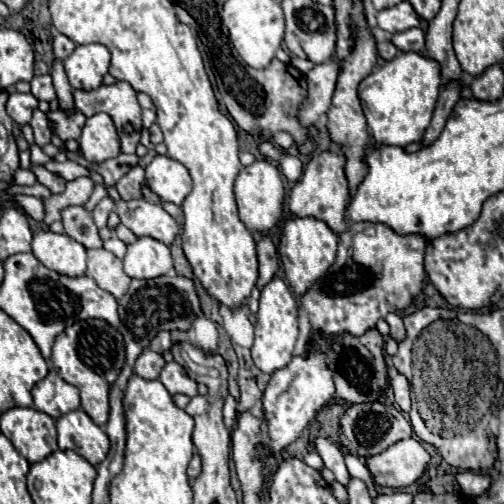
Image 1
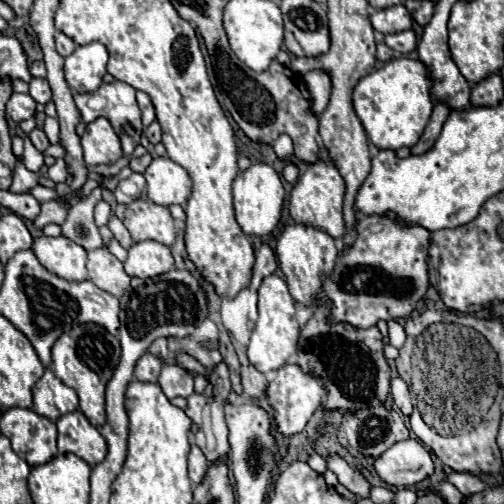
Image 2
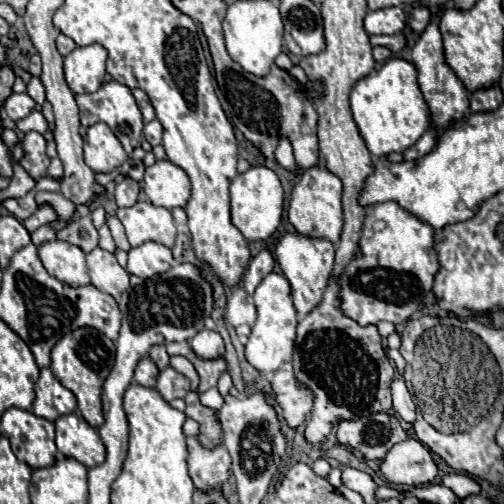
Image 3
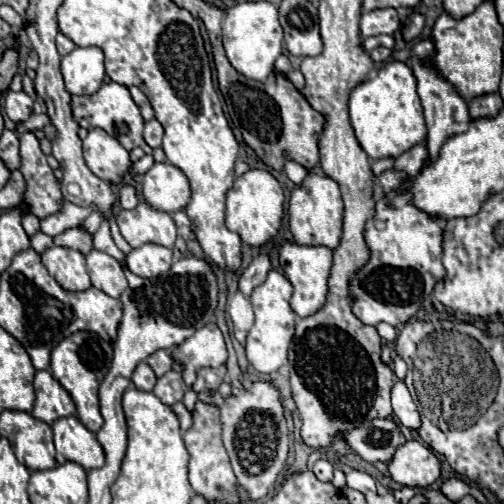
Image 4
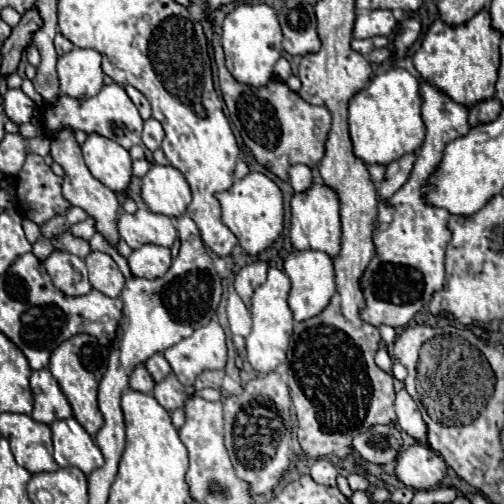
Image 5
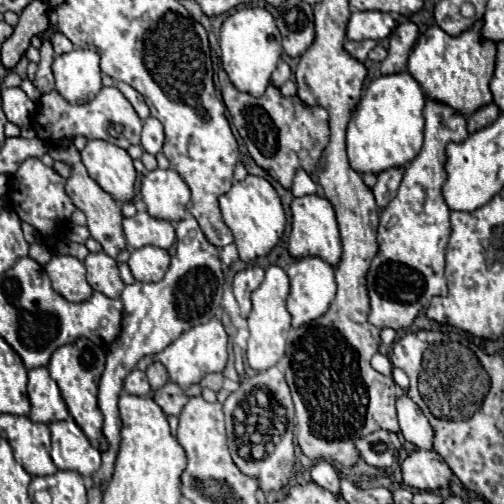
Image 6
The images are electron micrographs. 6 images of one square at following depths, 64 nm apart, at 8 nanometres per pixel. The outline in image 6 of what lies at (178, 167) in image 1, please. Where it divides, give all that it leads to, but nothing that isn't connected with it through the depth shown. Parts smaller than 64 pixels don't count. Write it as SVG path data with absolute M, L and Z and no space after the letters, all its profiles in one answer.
M176 170L148 172L142 180L142 198L150 216L158 220L182 220L186 216L186 204L190 202L190 188Z

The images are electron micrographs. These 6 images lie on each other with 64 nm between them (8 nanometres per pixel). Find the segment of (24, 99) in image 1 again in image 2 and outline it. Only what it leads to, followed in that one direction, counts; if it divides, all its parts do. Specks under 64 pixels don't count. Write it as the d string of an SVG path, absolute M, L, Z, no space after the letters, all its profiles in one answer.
M12 94L10 100L6 102L6 116L12 118L14 122L22 122L36 112L36 102L30 94Z

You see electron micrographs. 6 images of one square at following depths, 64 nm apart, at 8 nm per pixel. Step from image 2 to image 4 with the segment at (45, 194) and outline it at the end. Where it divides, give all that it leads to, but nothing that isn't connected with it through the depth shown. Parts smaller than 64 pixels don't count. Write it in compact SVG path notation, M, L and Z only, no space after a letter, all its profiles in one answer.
M64 202L62 210L52 214L50 216L50 224L40 224L40 230L48 236L58 236L62 234L64 230L70 230L70 228L76 228L94 208L80 208L72 202Z

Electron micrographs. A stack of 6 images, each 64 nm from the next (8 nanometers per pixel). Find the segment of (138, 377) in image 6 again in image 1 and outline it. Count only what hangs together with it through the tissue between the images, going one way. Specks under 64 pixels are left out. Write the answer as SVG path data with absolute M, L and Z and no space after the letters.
M146 348L146 350L140 354L140 358L136 360L134 372L136 372L140 378L144 378L144 380L156 380L156 378L160 376L164 364L166 364L166 362L164 362L164 358L162 358L158 352Z

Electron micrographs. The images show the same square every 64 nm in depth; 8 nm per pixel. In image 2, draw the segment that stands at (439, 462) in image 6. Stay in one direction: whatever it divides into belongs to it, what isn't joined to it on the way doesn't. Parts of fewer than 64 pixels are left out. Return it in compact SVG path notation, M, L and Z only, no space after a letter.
M408 438L376 458L374 470L390 486L412 486L432 476L434 464L430 452L416 438Z

